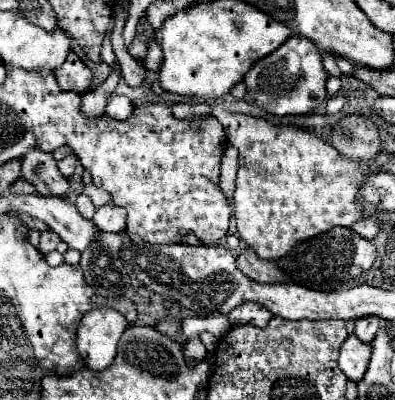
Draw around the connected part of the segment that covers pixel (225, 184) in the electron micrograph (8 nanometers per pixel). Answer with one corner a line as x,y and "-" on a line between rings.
225,146
221,158
221,190
223,194
233,194
237,174
237,152
233,146

